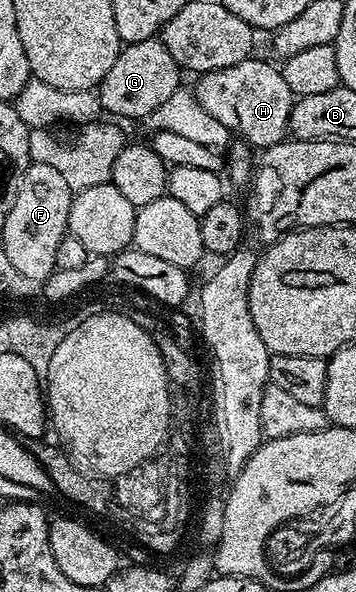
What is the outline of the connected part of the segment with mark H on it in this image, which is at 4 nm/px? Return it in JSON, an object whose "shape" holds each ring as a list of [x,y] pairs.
{"shape":[[[250,58],[218,72],[198,75],[195,93],[200,106],[221,122],[230,134],[237,135],[238,132],[244,143],[260,150],[286,139],[295,97],[287,82],[283,82],[283,74],[276,63],[268,64],[257,59]]]}

